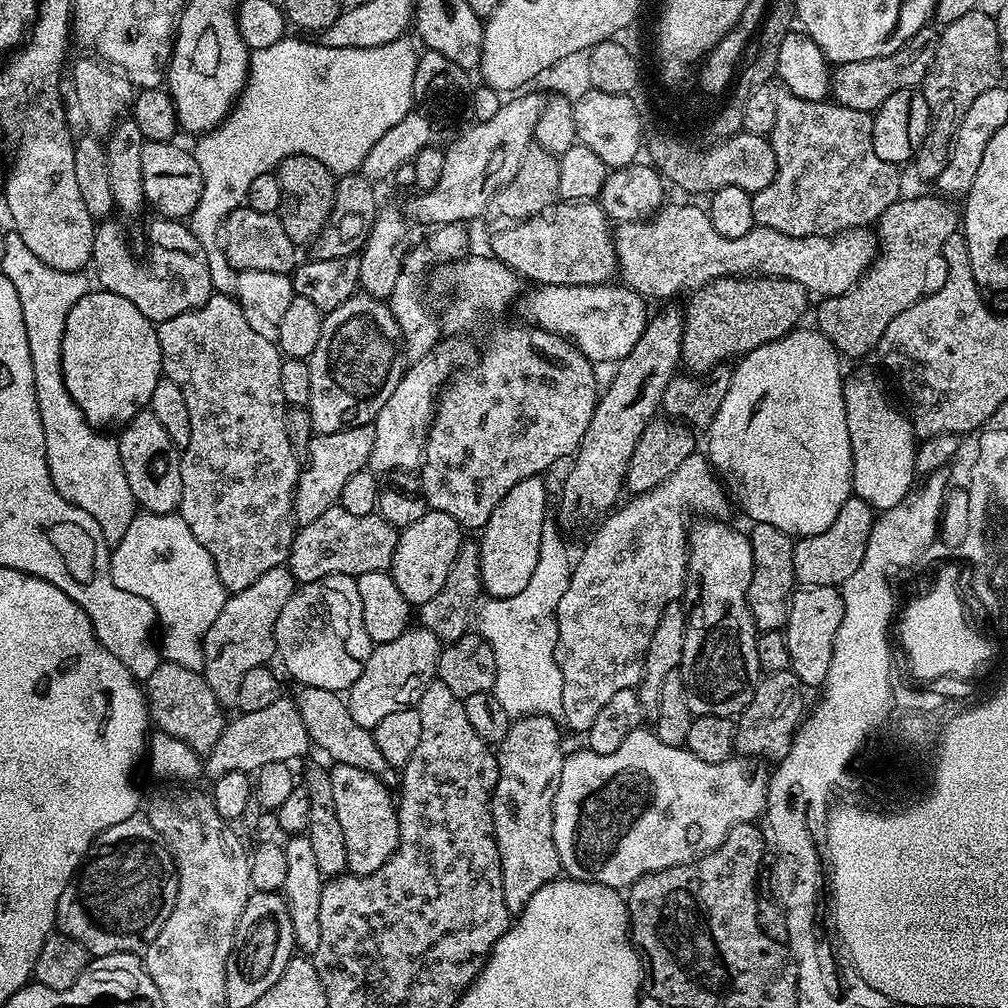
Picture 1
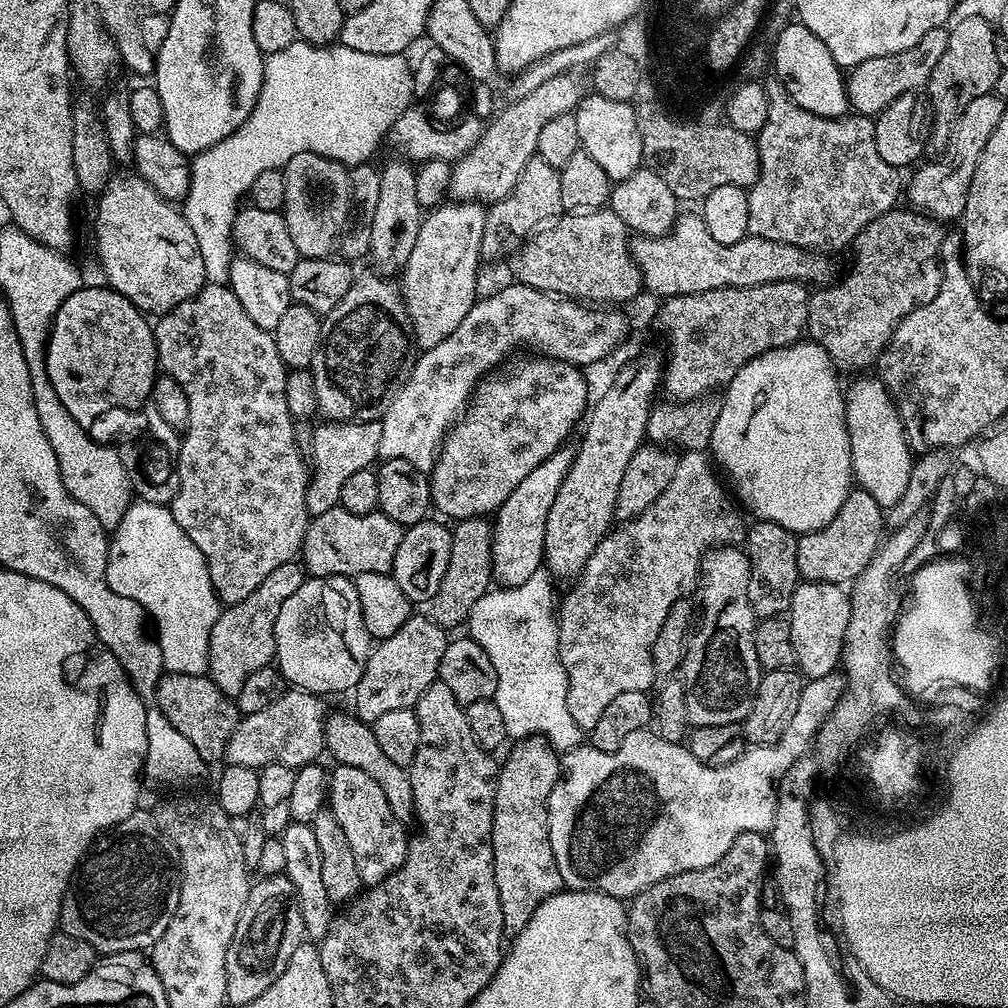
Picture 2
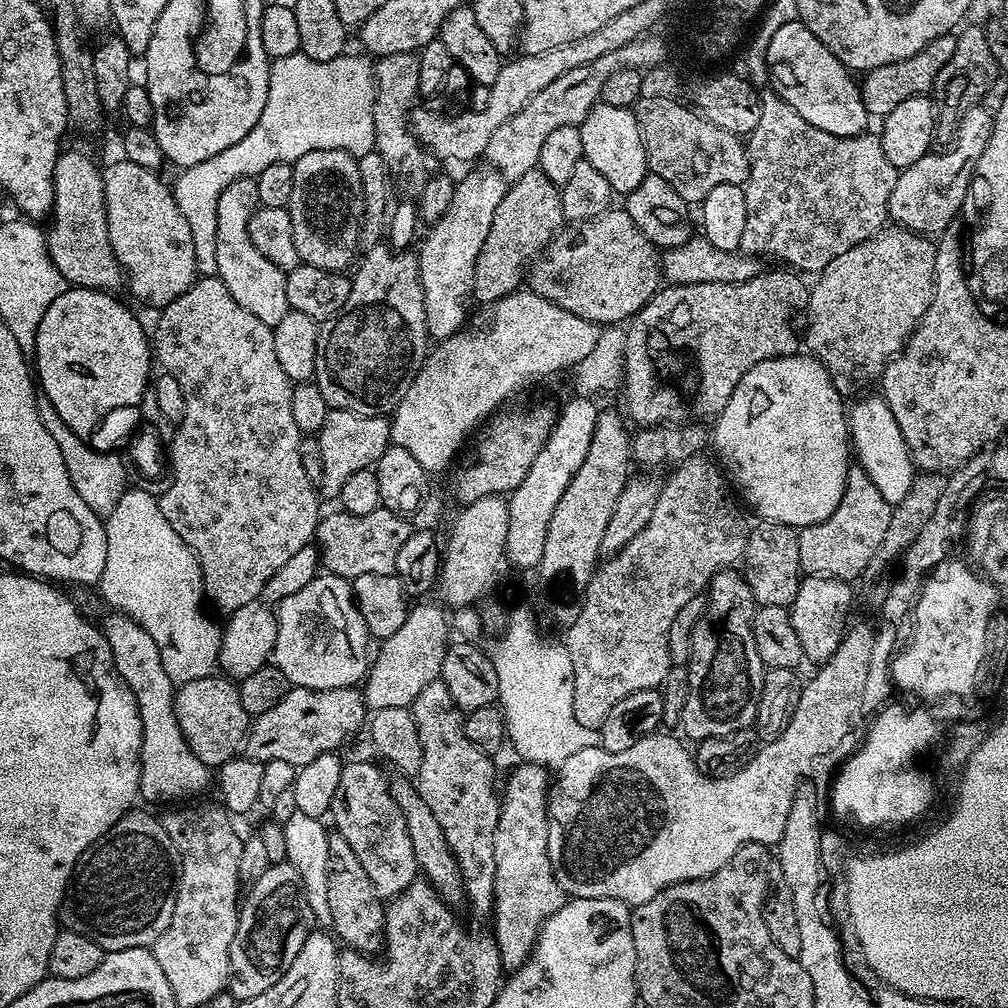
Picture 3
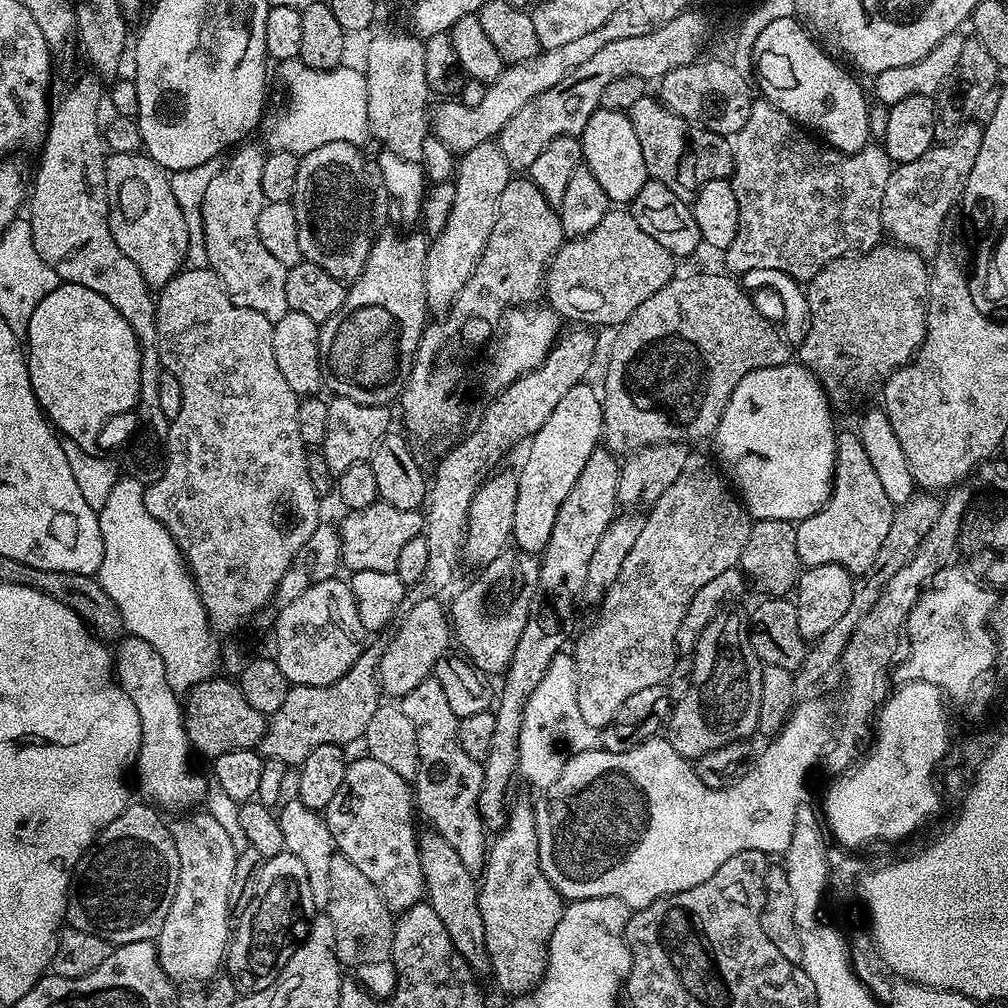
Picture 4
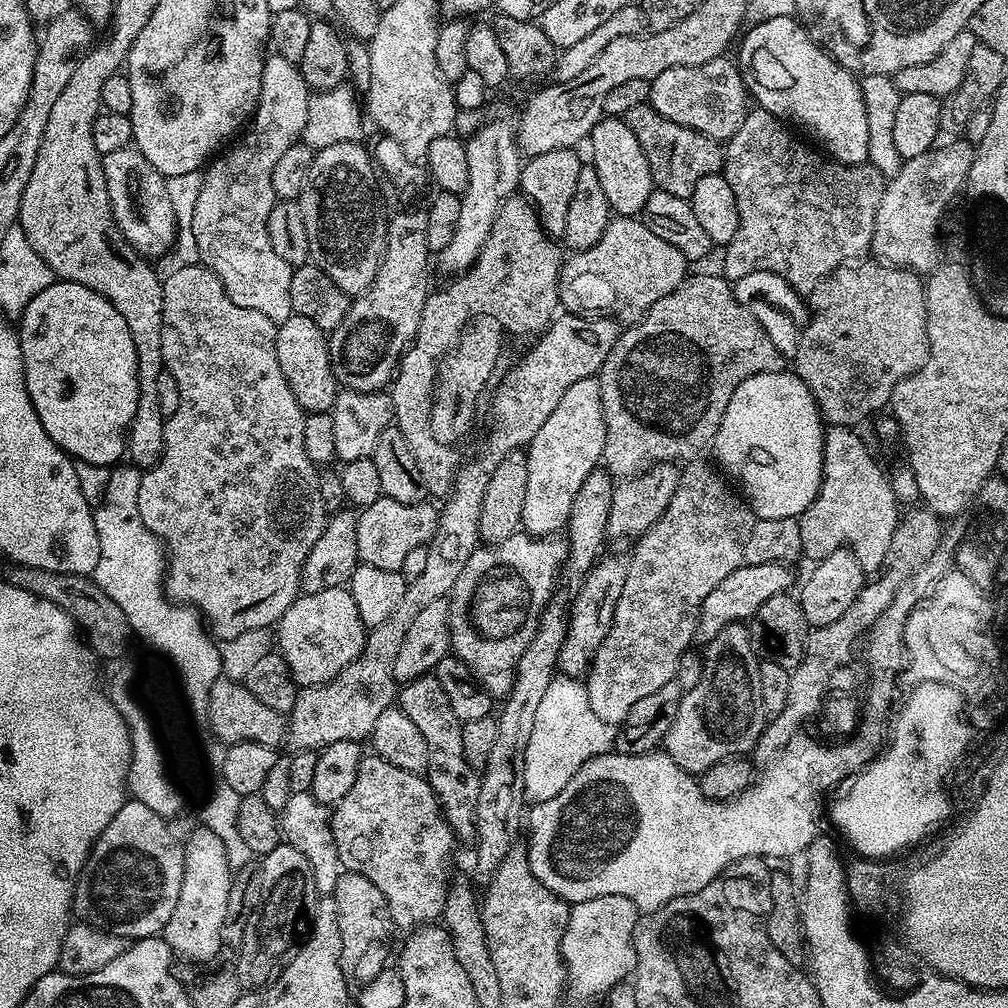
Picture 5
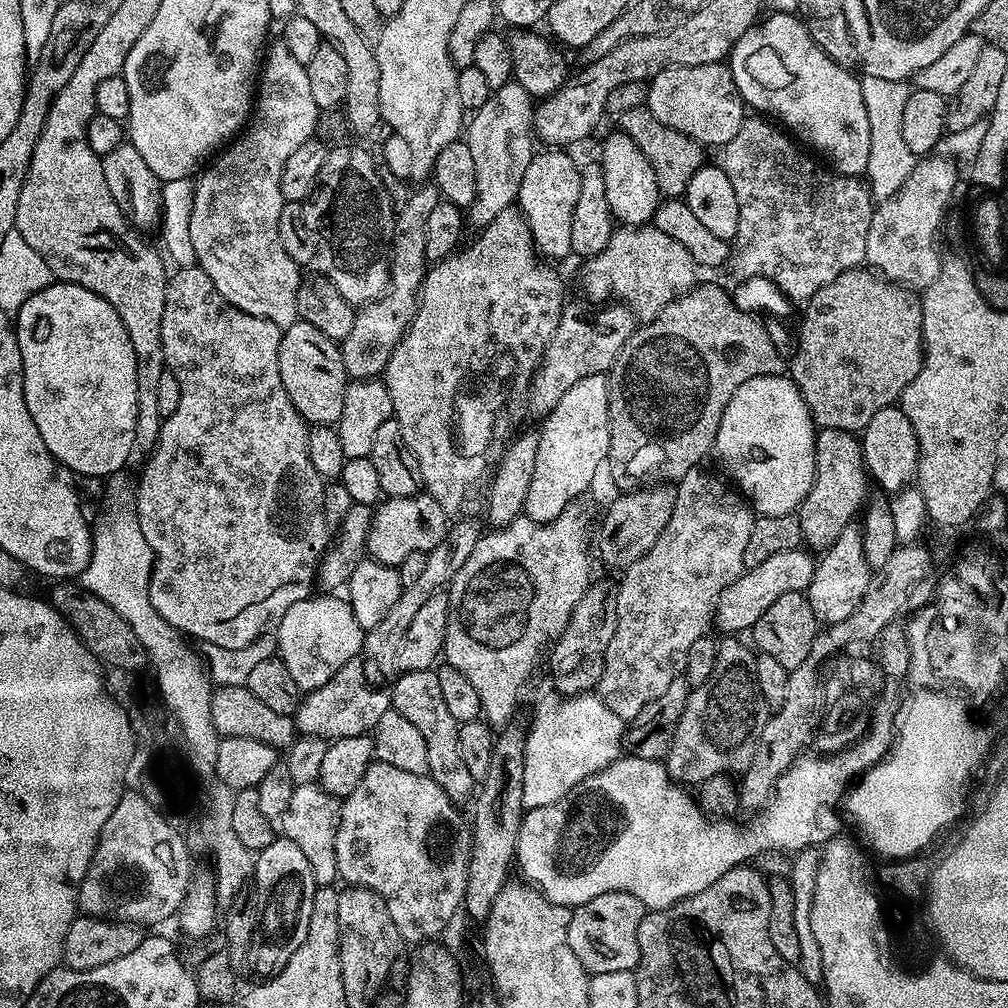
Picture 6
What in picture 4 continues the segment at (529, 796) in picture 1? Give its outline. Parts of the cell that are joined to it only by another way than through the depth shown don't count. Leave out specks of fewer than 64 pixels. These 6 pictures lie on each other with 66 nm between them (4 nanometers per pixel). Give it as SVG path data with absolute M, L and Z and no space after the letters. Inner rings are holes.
M517 803L508 813L508 821L503 828L495 833L488 849L488 858L484 861L478 891L478 910L482 910L482 926L486 926L486 950L492 963L491 979L496 979L497 986L502 991L509 992L509 997L519 998L525 992L531 992L544 976L544 971L548 968L548 945L566 911L564 897L552 885L550 878L546 878L540 865L536 808L533 805Z

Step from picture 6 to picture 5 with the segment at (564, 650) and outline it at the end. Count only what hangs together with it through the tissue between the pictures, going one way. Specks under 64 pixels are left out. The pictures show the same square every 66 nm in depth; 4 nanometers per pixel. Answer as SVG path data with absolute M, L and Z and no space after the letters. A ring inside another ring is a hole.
M601 555L591 570L584 575L584 581L572 599L572 607L568 614L568 637L562 642L559 671L573 678L584 678L592 666L596 651L602 646L606 634L610 634L610 626L614 622L614 610L618 598L622 598L622 586L626 586L629 557Z

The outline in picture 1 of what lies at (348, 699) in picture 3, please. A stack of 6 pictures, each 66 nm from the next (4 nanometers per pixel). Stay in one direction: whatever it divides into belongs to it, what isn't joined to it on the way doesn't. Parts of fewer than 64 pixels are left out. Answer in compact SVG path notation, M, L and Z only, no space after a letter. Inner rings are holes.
M292 698L275 700L263 710L240 712L237 720L229 719L224 732L214 742L214 746L203 761L202 768L209 777L215 778L231 772L247 772L255 774L266 762L292 762L295 756L303 754L310 748L308 731L296 709L296 701Z

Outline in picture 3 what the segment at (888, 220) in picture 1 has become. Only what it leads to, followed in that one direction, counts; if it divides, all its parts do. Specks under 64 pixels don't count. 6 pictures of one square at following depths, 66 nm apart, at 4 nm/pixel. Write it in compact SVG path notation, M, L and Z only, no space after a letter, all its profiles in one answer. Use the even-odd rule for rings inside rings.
M885 226L858 246L846 250L846 254L834 258L834 262L818 274L820 281L811 285L806 301L808 333L805 336L803 333L802 340L807 351L823 364L841 394L848 394L871 380L872 383L879 381L884 367L912 337L932 301L935 257L936 246L929 237L911 232L909 228Z

